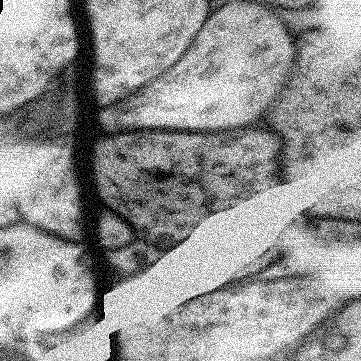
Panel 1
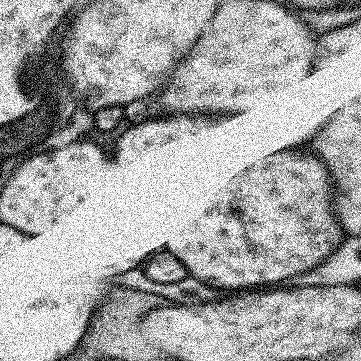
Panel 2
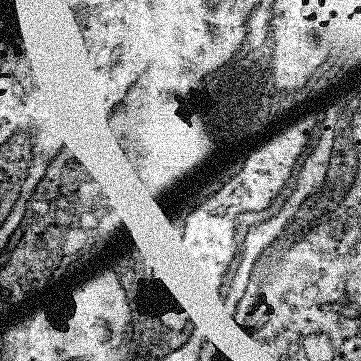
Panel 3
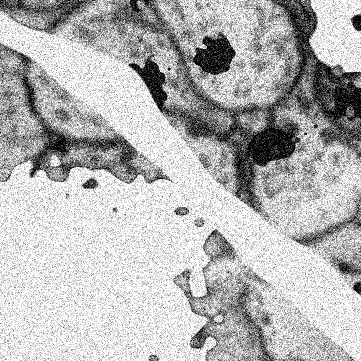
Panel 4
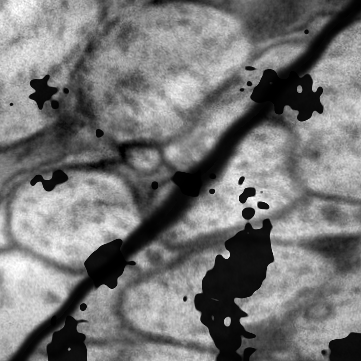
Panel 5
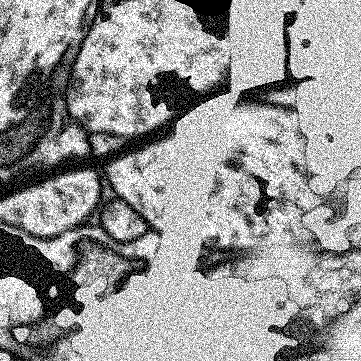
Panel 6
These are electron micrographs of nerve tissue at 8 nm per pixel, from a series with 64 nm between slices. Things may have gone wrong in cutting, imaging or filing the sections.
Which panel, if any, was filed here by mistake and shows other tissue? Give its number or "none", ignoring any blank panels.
3

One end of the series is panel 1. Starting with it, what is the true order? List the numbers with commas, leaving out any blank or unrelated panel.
1, 5, 2, 4, 6

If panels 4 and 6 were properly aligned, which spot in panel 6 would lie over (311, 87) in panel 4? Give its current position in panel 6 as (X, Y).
(49, 120)

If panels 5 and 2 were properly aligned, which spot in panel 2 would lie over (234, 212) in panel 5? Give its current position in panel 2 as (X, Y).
(280, 262)

